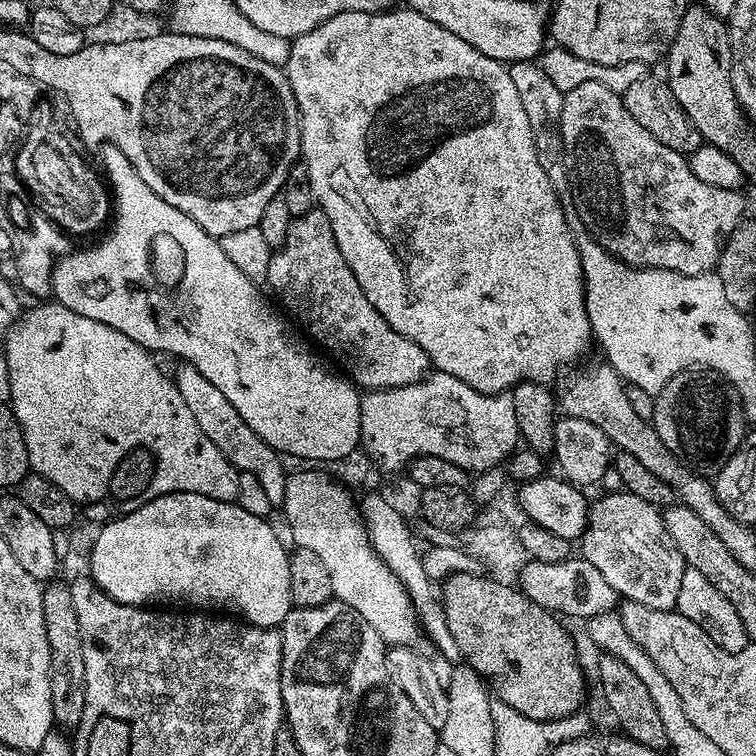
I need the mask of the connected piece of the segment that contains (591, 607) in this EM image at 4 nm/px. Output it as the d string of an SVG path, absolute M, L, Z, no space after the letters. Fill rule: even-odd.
M569 558L562 562L529 560L520 571L518 587L525 596L538 602L538 606L548 612L564 618L579 618L585 622L592 616L613 611L618 604L614 586L610 586L599 570L583 558Z

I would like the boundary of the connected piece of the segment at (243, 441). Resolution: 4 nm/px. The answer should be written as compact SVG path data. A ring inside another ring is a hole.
M180 362L177 365L176 373L171 373L170 379L175 384L178 394L182 394L182 402L186 402L190 414L194 414L198 426L202 426L202 434L206 434L206 438L210 438L210 442L214 442L214 446L222 450L224 457L234 465L237 472L254 474L254 478L258 478L258 483L262 485L266 498L274 506L280 506L283 494L286 493L289 475L286 469L284 470L285 461L281 453L275 452L270 445L262 442L262 438L258 438L258 434L254 434L254 430L250 430L250 426L242 422L242 414L238 414L238 410L230 406L226 394L222 394L222 390L218 390L214 382L206 382L206 378L202 378L202 374L198 374L198 370L194 370L192 364Z

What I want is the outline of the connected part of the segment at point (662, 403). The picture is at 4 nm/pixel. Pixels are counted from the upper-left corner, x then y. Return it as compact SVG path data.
M686 368L674 374L654 396L652 425L658 438L684 465L698 476L715 477L738 450L746 431L744 404L736 387L725 376L707 368Z

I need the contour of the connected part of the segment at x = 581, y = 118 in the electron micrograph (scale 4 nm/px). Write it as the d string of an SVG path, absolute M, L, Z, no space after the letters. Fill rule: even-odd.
M582 82L582 86L574 86L574 90L564 93L560 115L560 146L564 169L568 172L568 181L572 187L574 206L578 210L578 218L582 218L582 226L608 253L632 268L661 268L683 276L713 271L720 258L720 245L724 243L724 237L730 235L745 219L743 191L735 188L724 190L722 186L710 186L702 182L694 175L694 170L690 170L688 156L678 150L670 150L670 146L662 146L662 142L658 142L658 138L654 138L654 134L650 134L650 130L643 128L632 117L630 110L626 110L623 95L610 90L610 86L602 86L602 82Z

